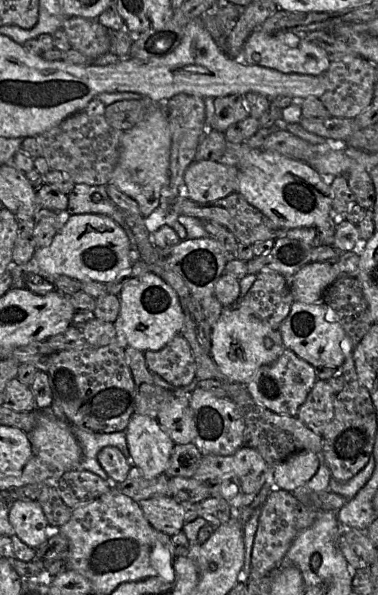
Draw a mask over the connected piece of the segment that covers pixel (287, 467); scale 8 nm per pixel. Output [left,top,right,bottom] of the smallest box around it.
[273,450,319,491]

